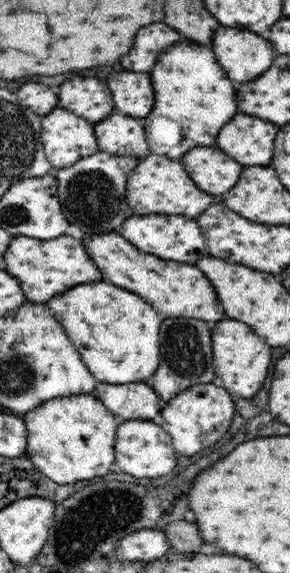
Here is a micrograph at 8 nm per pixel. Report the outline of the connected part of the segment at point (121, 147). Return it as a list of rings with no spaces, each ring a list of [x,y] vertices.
[[[116,112],[94,123],[93,130],[100,151],[141,159],[149,149],[142,119]]]

